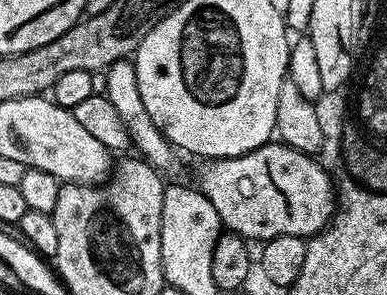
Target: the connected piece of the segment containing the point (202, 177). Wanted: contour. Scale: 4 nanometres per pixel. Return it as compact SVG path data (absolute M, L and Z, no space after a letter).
M271 141L240 157L202 159L196 186L212 201L227 232L263 241L281 235L313 237L326 230L336 210L336 183L313 154Z

